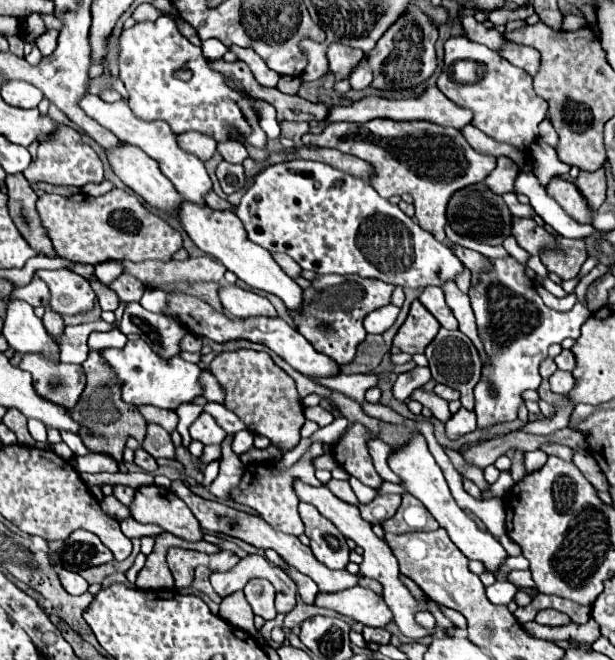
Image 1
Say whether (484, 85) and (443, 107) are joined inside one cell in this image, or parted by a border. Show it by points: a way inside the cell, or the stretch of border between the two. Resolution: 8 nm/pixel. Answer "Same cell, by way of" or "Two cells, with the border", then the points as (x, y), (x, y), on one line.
Two cells, with the border (436, 85), (450, 101), (457, 103), (460, 107), (471, 109), (473, 111), (474, 123)

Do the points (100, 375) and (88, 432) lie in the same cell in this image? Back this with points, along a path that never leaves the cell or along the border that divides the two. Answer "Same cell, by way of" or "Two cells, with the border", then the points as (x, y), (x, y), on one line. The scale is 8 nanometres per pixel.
Same cell, by way of (96, 404)

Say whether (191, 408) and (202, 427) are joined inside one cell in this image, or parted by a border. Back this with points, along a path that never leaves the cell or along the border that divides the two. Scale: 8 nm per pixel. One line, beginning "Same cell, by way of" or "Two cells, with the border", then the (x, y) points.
Two cells, with the border (193, 440), (190, 437), (188, 427), (190, 427), (190, 425), (194, 421), (196, 421), (196, 419), (198, 419), (198, 417), (203, 412)

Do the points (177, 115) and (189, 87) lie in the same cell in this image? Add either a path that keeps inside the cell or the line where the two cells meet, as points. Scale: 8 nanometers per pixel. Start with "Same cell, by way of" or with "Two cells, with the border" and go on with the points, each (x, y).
Same cell, by way of (169, 105)

